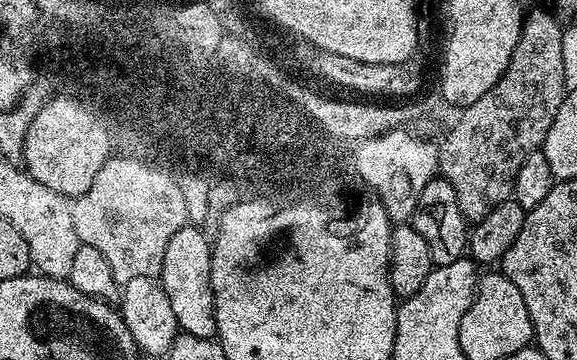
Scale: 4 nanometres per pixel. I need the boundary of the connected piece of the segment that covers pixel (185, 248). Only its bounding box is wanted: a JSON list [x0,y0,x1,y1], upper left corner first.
[160,224,218,338]

